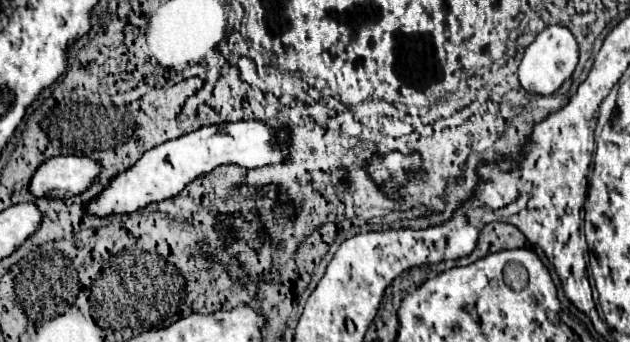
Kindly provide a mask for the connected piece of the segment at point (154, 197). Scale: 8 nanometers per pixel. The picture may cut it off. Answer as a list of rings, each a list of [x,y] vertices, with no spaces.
[[[236,121],[224,125],[208,125],[182,135],[178,139],[166,141],[142,155],[134,167],[120,173],[110,185],[94,199],[86,211],[92,215],[110,213],[132,213],[154,201],[164,201],[178,195],[190,181],[214,171],[220,165],[238,165],[242,169],[256,169],[272,163],[286,163],[290,159],[292,139],[278,141],[278,131],[262,121]]]

